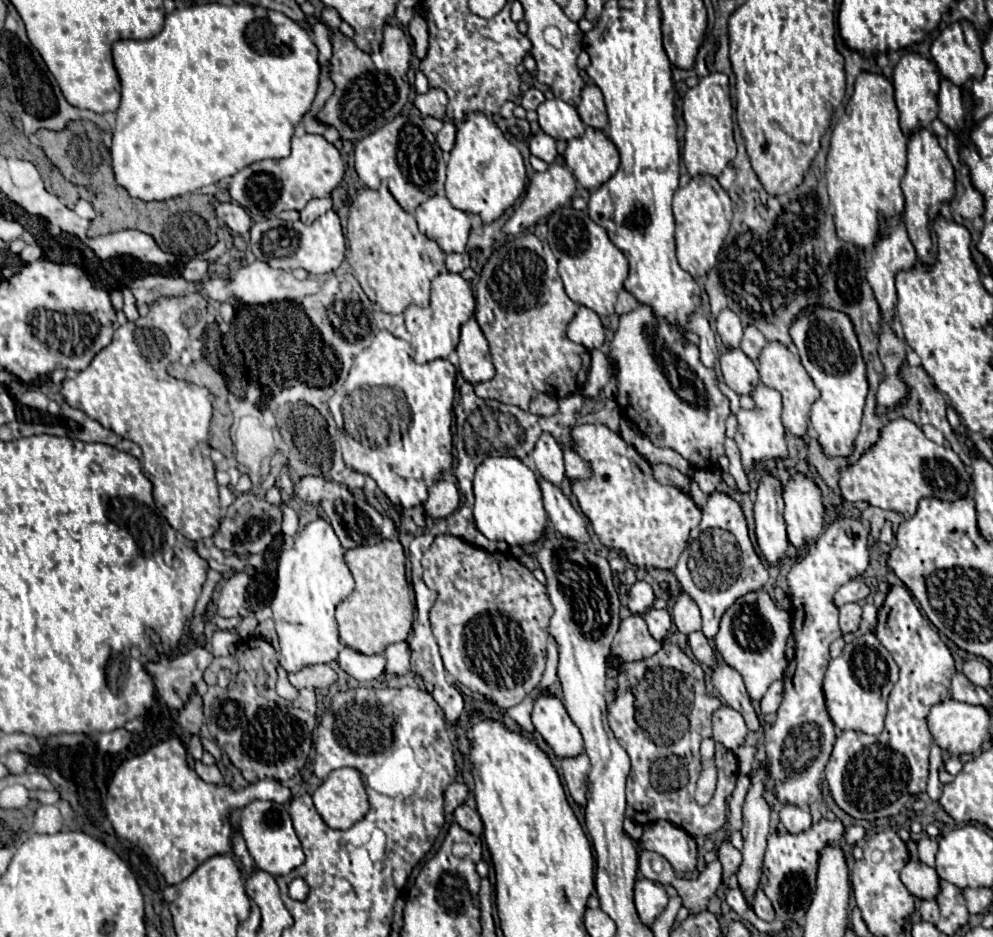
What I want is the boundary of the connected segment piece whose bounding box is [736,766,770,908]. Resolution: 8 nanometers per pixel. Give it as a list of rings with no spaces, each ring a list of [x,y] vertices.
[[[766,766],[756,768],[752,772],[752,786],[750,792],[746,796],[744,802],[744,826],[742,826],[742,836],[744,836],[744,850],[742,850],[742,862],[740,868],[736,870],[736,878],[738,878],[738,886],[744,894],[744,900],[748,904],[748,908],[752,908],[752,896],[756,896],[756,888],[760,888],[760,878],[762,878],[762,868],[764,868],[764,848],[766,848],[766,838],[770,834],[770,806],[766,804],[766,800],[762,798],[764,794],[764,776],[768,774]]]

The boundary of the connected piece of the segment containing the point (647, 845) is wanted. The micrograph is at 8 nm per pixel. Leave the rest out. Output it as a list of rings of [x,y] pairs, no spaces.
[[[666,820],[652,822],[644,826],[644,834],[640,838],[640,846],[644,850],[658,852],[664,856],[676,872],[692,872],[698,864],[698,848],[692,836],[688,836],[682,828],[668,824]]]

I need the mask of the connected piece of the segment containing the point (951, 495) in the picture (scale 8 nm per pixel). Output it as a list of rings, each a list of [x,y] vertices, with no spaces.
[[[906,418],[886,424],[878,444],[862,454],[854,466],[842,470],[840,490],[848,502],[868,502],[870,506],[894,510],[904,516],[912,516],[922,498],[938,498],[946,502],[952,502],[954,498],[974,498],[972,478],[958,454],[928,440],[924,432]]]

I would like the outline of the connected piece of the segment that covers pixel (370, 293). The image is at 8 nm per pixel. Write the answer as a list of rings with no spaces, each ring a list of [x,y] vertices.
[[[380,184],[378,190],[362,188],[356,192],[346,238],[346,258],[376,312],[402,314],[412,304],[420,308],[428,306],[430,282],[444,270],[446,254],[434,240],[420,234],[414,216],[402,210],[386,184]]]

